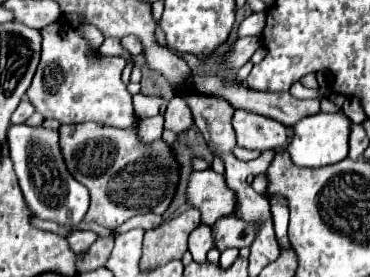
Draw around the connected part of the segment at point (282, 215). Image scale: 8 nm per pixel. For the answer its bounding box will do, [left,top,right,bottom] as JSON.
[270,197,290,245]

